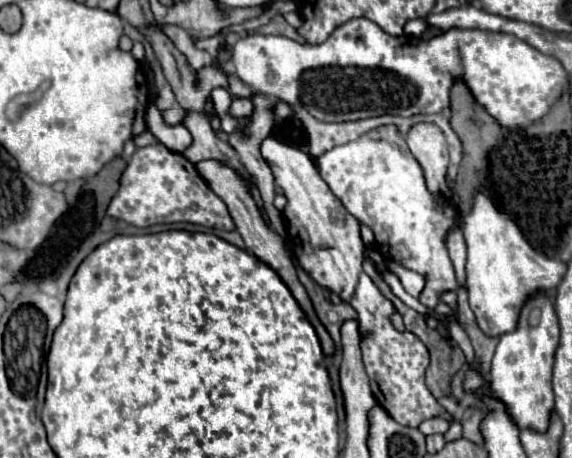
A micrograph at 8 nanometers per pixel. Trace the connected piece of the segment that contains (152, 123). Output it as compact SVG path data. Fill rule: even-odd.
M152 102L146 108L146 126L172 152L184 152L192 144L190 132L182 124L166 126L160 116L160 110Z

